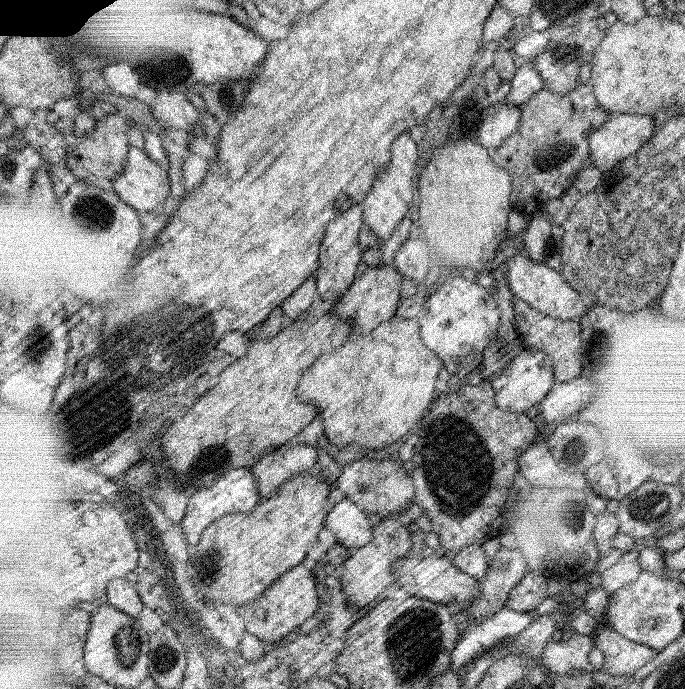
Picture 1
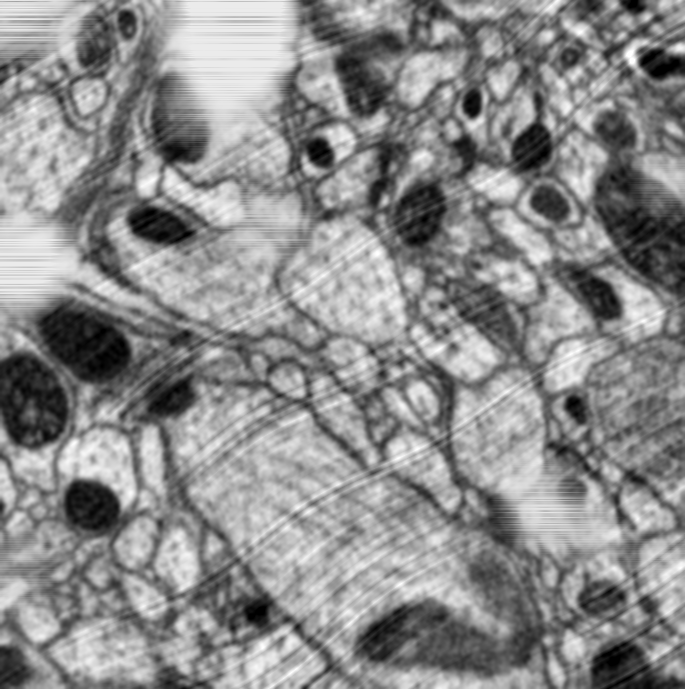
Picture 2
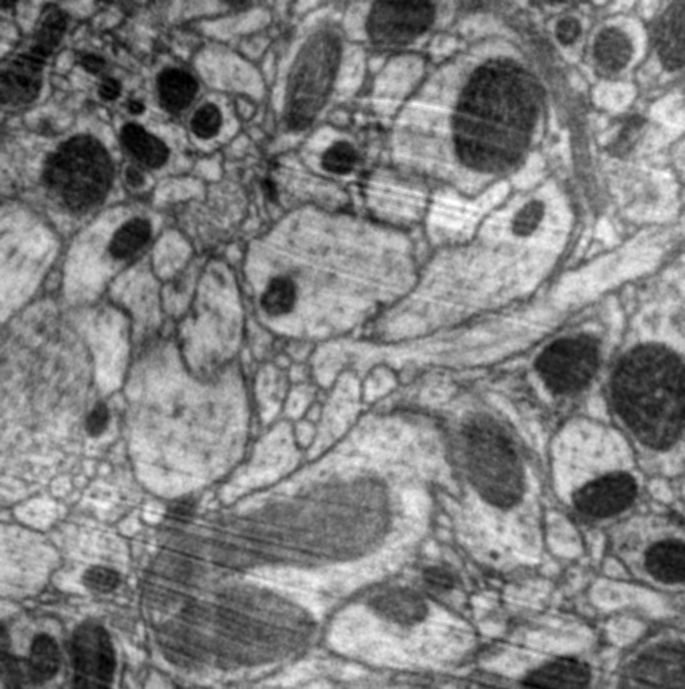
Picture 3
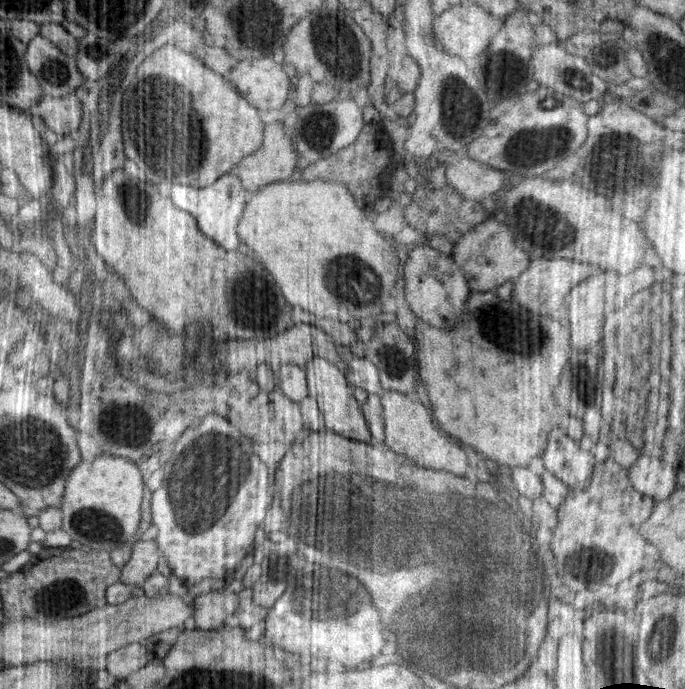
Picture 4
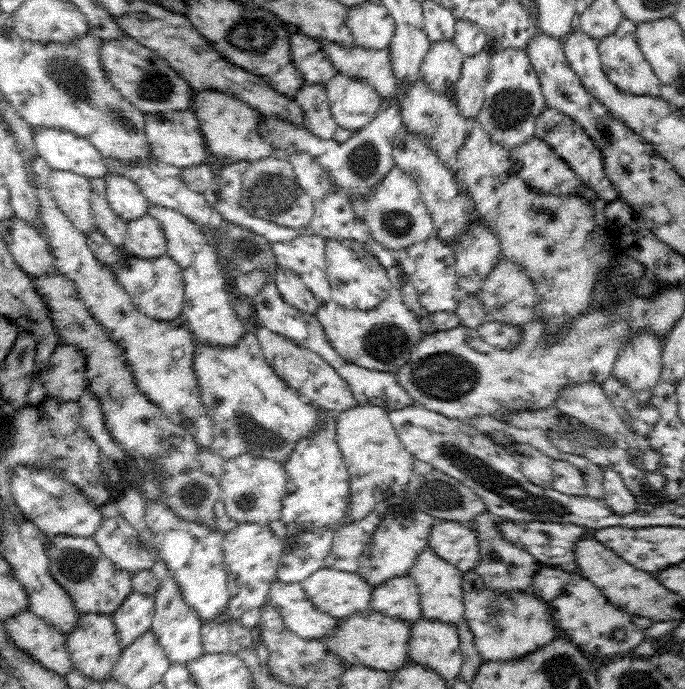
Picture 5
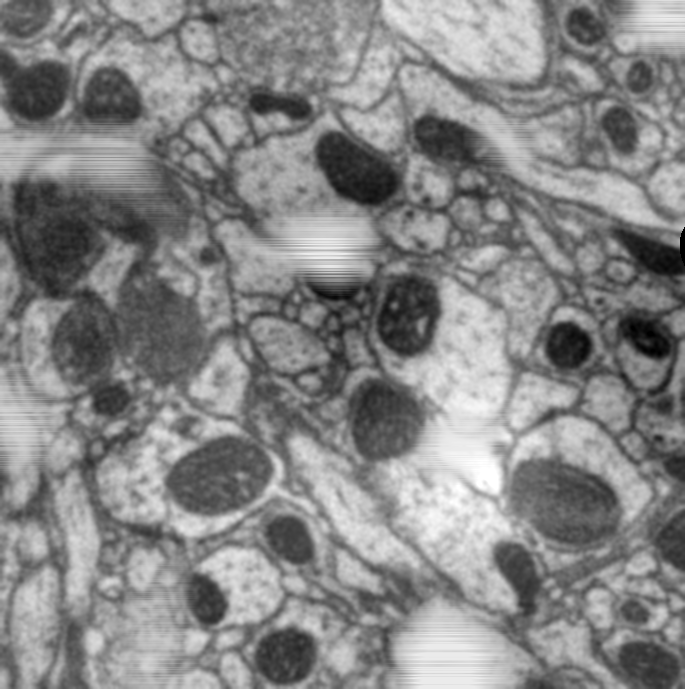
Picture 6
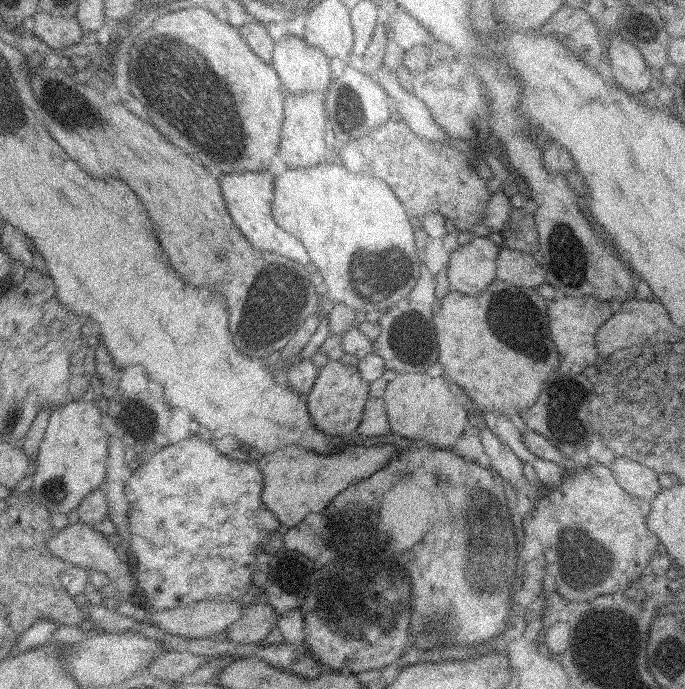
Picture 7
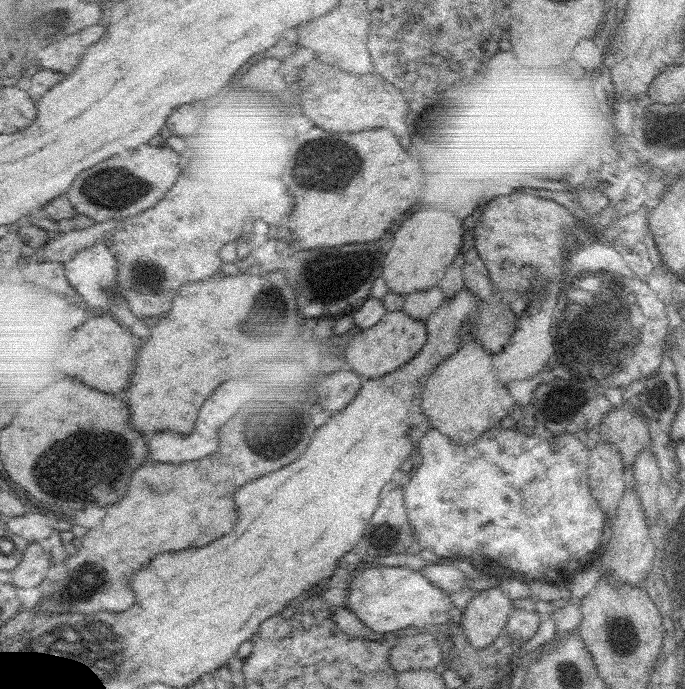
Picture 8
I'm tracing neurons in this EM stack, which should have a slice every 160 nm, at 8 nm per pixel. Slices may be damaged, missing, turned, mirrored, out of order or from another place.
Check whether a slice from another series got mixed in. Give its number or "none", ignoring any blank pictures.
5

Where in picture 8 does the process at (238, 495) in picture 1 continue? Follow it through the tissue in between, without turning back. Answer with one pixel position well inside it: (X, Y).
(220, 407)

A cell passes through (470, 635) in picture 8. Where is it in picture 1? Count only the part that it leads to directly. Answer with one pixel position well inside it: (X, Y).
(145, 181)

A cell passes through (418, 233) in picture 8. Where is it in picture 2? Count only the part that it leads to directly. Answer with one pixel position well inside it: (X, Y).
(415, 459)

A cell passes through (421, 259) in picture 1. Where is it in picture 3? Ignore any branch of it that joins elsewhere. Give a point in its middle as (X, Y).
(271, 389)

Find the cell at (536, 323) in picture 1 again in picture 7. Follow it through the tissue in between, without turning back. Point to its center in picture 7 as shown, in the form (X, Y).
(573, 320)

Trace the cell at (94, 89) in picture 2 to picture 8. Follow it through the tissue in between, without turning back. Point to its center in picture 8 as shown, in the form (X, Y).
(29, 574)

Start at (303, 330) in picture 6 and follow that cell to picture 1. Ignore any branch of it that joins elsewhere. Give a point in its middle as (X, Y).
(339, 254)

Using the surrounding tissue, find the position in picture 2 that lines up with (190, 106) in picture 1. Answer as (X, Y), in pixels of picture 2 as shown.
(218, 624)

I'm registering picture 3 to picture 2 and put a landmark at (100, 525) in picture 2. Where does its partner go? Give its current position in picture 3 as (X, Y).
(593, 524)

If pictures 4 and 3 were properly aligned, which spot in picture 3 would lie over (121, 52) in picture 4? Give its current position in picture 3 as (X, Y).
(536, 30)

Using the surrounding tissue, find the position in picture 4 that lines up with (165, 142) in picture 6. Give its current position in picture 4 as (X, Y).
(545, 510)

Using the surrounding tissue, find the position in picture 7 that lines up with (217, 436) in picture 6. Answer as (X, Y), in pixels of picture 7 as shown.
(236, 487)

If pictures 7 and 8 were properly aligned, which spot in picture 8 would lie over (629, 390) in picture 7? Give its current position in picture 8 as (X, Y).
(422, 61)

